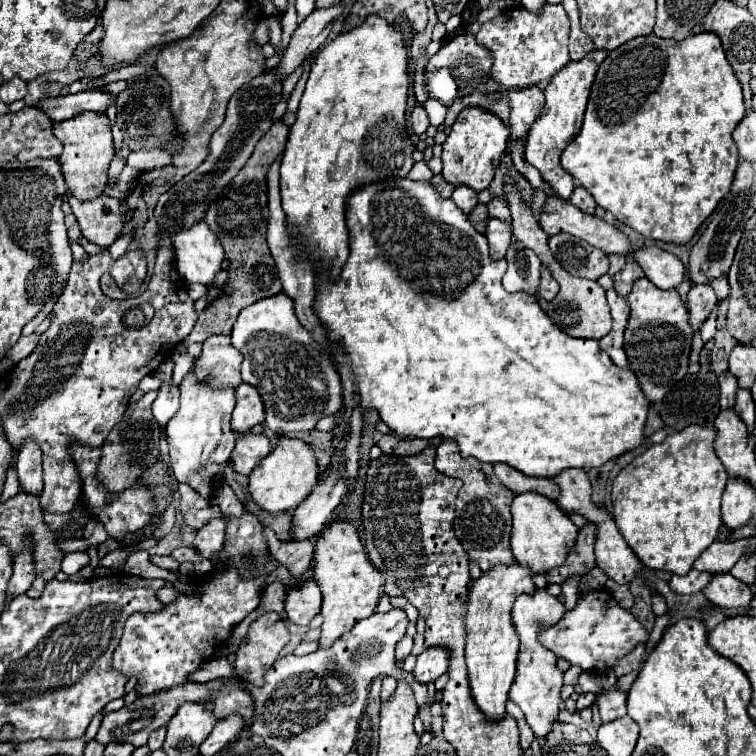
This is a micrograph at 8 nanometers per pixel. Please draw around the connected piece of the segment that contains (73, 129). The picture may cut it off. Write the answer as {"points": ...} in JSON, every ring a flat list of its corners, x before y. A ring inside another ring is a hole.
{"points":[[82,112,70,120,56,124,54,136,64,144,64,152,58,158,58,162,62,166,70,194,78,200,98,198,106,188,106,180,108,180,106,170,108,170,108,164,114,156,112,132,110,132,110,122,108,122,106,114]]}

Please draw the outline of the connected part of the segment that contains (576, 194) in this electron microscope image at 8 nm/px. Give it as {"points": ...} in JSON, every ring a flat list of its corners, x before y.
{"points":[[576,186,574,188,574,192,572,192,572,196,570,196,570,202,574,204,574,206,578,206,582,212,586,212,586,214,594,214,594,210,596,210,596,202,594,202,594,198,588,194,588,190,584,190,582,186]]}

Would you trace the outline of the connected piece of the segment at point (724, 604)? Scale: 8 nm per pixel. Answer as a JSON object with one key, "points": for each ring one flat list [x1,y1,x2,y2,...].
{"points":[[716,574,702,592,712,604,730,610,750,608,750,602,754,598,752,590,732,574]]}

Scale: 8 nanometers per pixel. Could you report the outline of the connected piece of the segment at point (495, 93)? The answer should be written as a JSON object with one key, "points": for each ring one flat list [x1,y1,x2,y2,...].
{"points":[[488,80,488,90,476,90,472,94,464,96,464,98,456,98,456,102,448,108,444,124,452,126,456,116,466,106,480,106,480,108,484,108,488,112,494,112,508,126,508,112,510,112,510,108,508,108,508,90,504,86,500,86,500,84,496,84,494,80]]}

